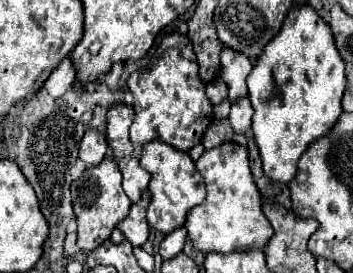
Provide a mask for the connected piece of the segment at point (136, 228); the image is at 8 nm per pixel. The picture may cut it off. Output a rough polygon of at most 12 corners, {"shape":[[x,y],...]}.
{"shape":[[149,193],[131,205],[129,215],[117,229],[133,247],[141,247],[149,237],[145,219]]}

